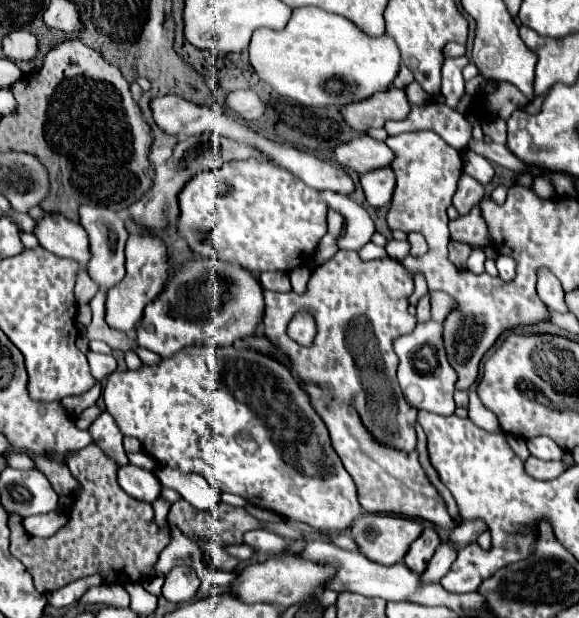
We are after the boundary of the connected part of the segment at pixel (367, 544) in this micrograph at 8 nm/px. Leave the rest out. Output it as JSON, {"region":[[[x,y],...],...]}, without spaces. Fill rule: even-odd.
{"region":[[[361,515],[351,529],[351,537],[357,543],[359,553],[363,553],[367,559],[373,559],[375,563],[393,565],[403,561],[409,545],[421,535],[421,531],[423,531],[423,523],[415,519],[397,517],[397,515]]]}

